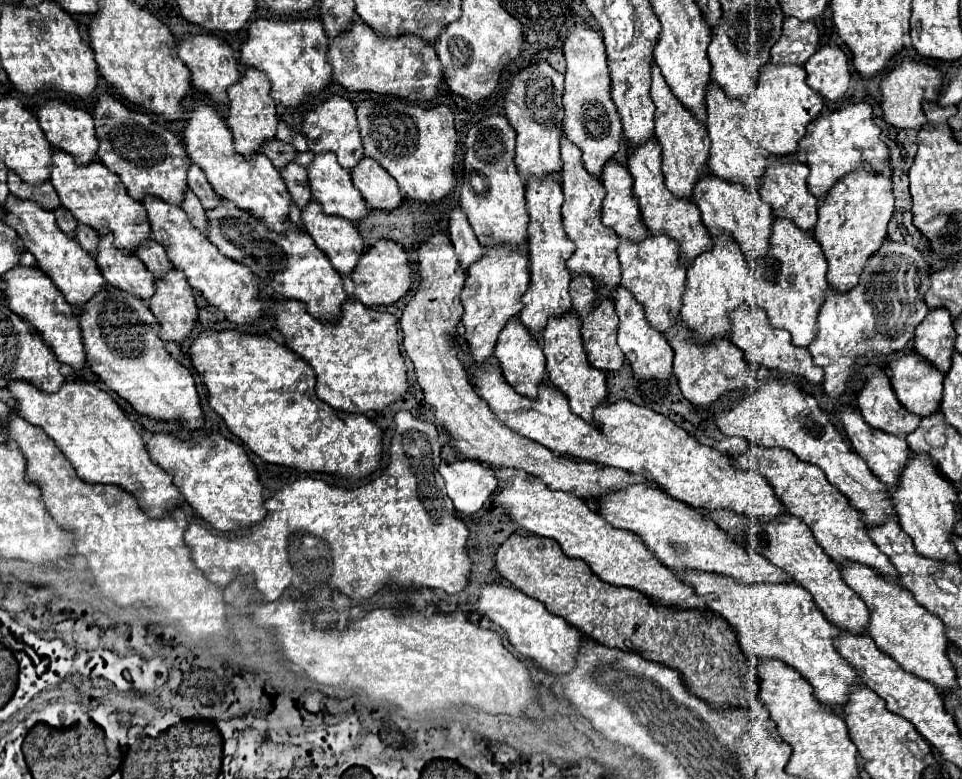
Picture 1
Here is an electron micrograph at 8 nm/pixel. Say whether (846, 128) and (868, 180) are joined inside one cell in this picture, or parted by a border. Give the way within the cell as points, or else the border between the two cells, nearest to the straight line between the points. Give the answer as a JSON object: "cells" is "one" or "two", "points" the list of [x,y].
{"cells":"two","points":[[819,201],[825,199],[837,181],[840,181],[845,175],[856,171],[859,167],[866,164],[869,164],[875,173],[892,176]]}

